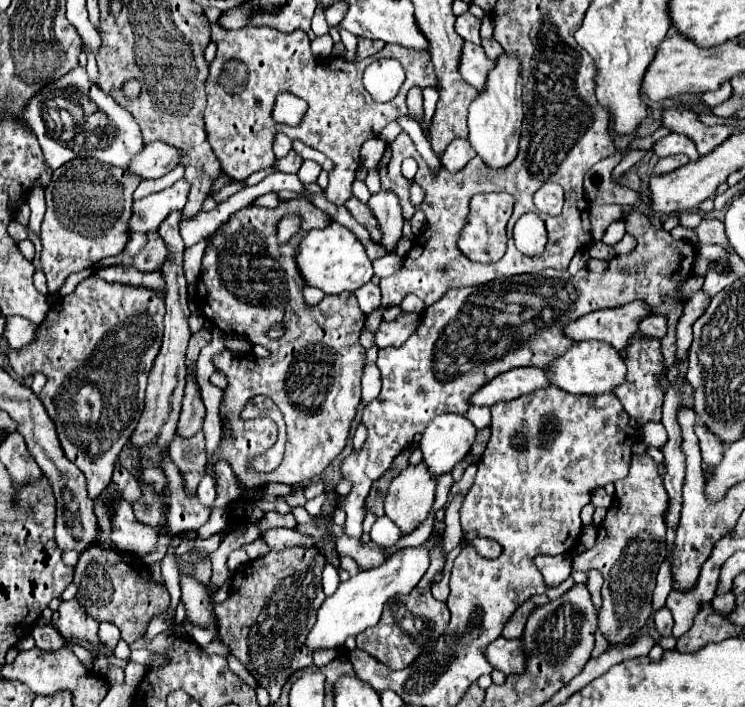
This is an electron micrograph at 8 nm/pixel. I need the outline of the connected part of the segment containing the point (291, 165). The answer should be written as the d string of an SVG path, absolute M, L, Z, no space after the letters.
M290 152L286 158L276 160L276 168L278 168L280 172L292 172L292 174L296 174L296 172L300 170L302 162L304 162L304 160L302 160L296 152Z

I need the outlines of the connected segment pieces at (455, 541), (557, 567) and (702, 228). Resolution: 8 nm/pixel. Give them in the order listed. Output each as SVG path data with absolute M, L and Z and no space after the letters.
M456 494L452 496L452 500L448 502L448 508L446 508L446 530L444 530L444 550L446 554L456 548L460 542L462 542L462 536L464 536L464 530L460 526L460 518L458 518L458 510L464 502L464 494Z
M562 554L562 556L536 556L534 564L538 566L538 570L544 576L546 586L556 586L558 582L566 580L572 574L572 558L570 554Z
M704 218L700 226L694 228L700 244L722 244L728 246L728 238L724 232L724 222L718 218Z

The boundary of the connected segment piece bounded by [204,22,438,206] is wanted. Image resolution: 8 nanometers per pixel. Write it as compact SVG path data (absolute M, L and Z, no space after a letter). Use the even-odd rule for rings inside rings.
M212 22L210 24L210 32L212 32L212 40L218 46L216 58L210 64L210 76L206 80L206 94L208 94L208 106L206 106L206 114L204 114L204 122L206 122L206 132L208 132L208 142L214 154L218 156L222 170L236 178L236 180L244 180L250 174L268 168L274 164L274 152L272 152L272 144L278 132L284 132L288 138L292 140L302 140L306 146L324 152L330 160L334 160L334 170L330 172L330 182L328 188L324 192L324 196L334 202L336 206L344 204L350 196L352 196L352 182L356 176L356 170L360 166L360 148L368 138L376 138L380 134L380 130L388 124L394 122L398 116L408 114L406 110L406 94L412 86L438 86L436 74L434 74L434 66L430 60L430 54L420 52L420 50L412 50L412 48L402 48L402 46L394 44L386 44L384 50L380 50L378 54L360 60L360 62L348 62L342 56L330 56L330 58L316 58L312 56L310 50L310 40L306 36L306 32L296 30L290 34L278 32L274 28L254 28L254 26L246 26L240 30L226 30L220 24ZM380 58L396 58L398 62L404 66L406 70L406 80L398 92L396 98L392 98L390 102L376 102L372 100L372 96L366 92L366 88L362 86L362 74L369 66ZM290 90L296 96L304 98L308 102L308 110L306 116L302 118L302 122L298 126L282 126L276 124L270 116L272 112L272 104L278 92Z

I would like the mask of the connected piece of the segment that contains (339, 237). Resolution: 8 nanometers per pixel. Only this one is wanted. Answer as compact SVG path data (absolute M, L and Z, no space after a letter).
M332 222L322 230L310 230L308 236L300 242L296 264L306 284L320 288L324 294L340 294L346 290L354 292L364 286L364 282L368 282L374 274L372 262L368 260L362 242L354 236L354 232L338 222Z

